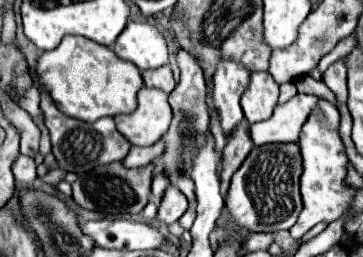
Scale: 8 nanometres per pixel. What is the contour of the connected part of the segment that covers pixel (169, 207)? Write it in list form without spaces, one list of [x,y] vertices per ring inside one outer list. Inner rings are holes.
[[[169,186],[165,190],[165,194],[163,194],[157,220],[163,222],[163,224],[173,224],[173,222],[177,222],[185,214],[185,210],[187,210],[185,194],[177,186]]]

